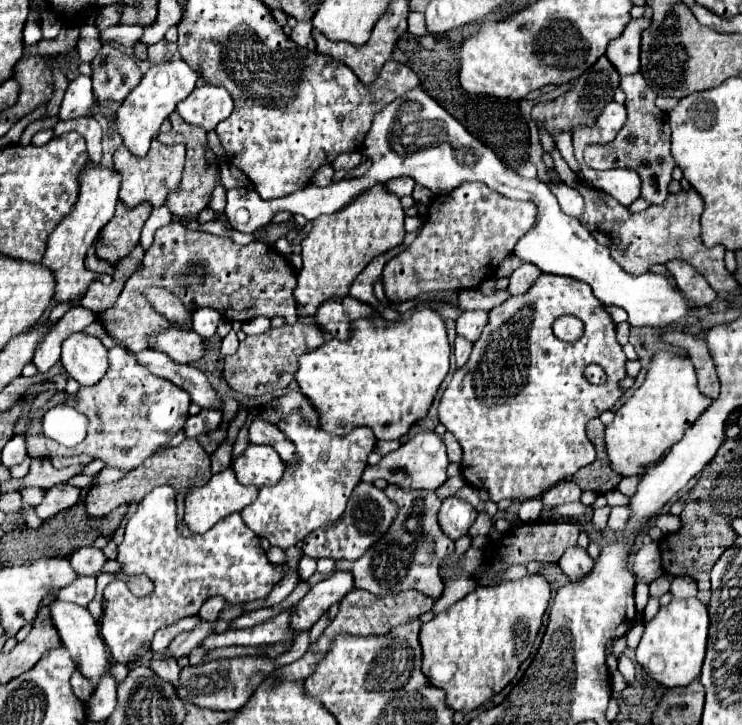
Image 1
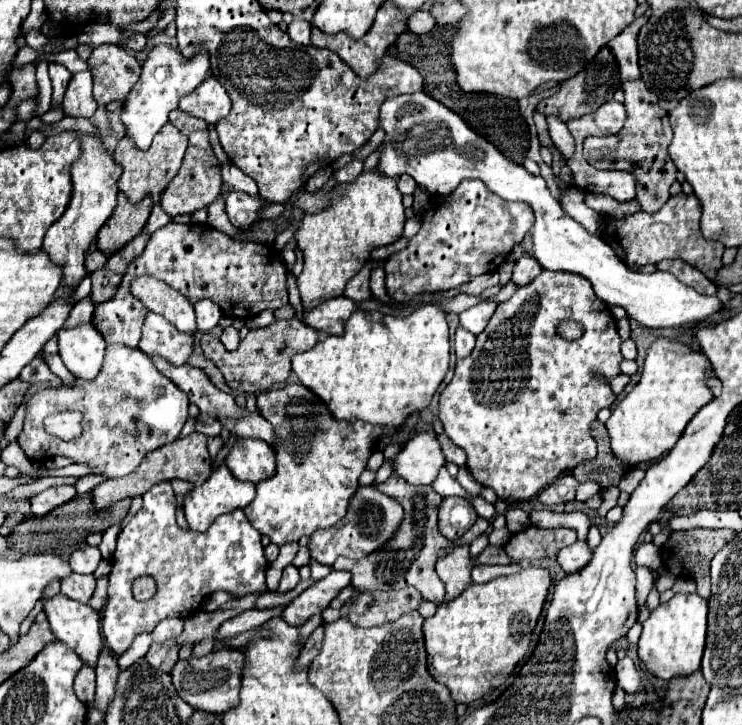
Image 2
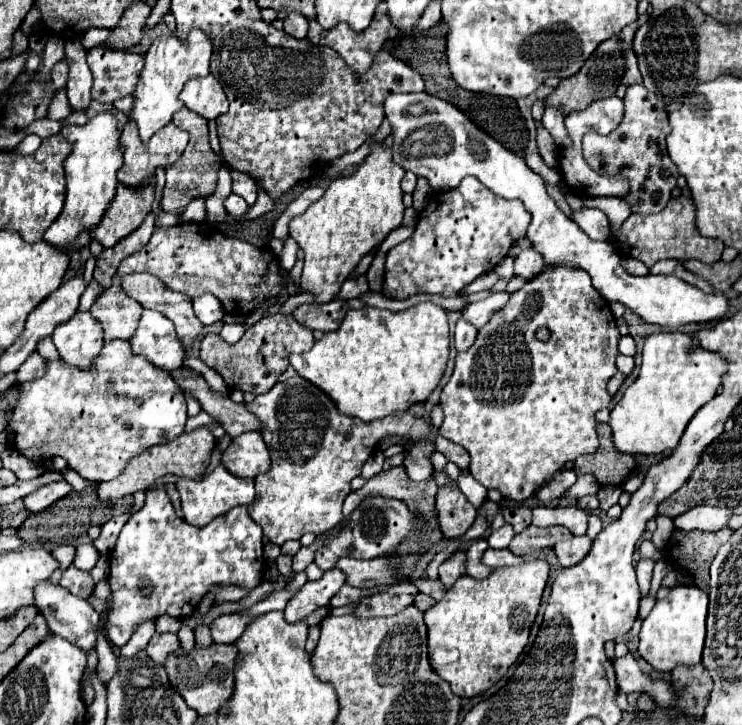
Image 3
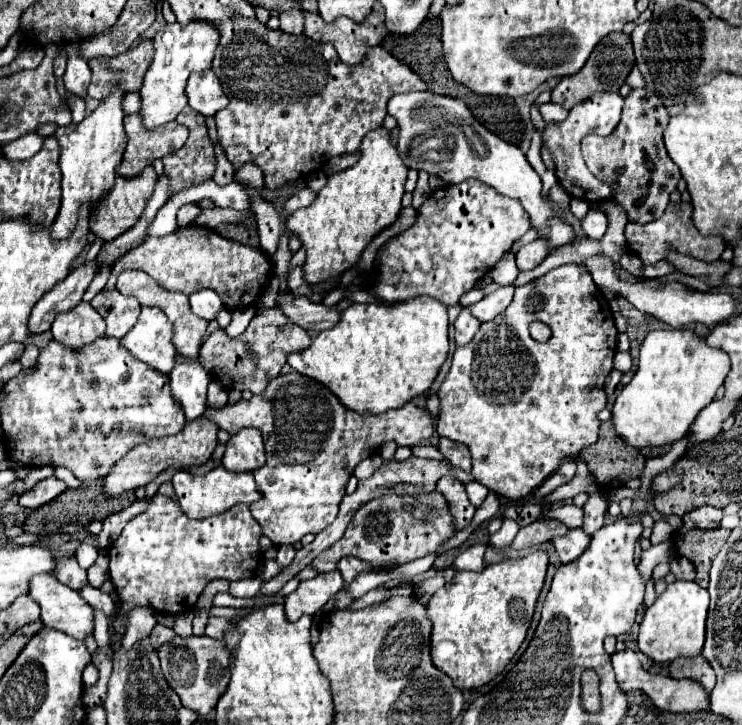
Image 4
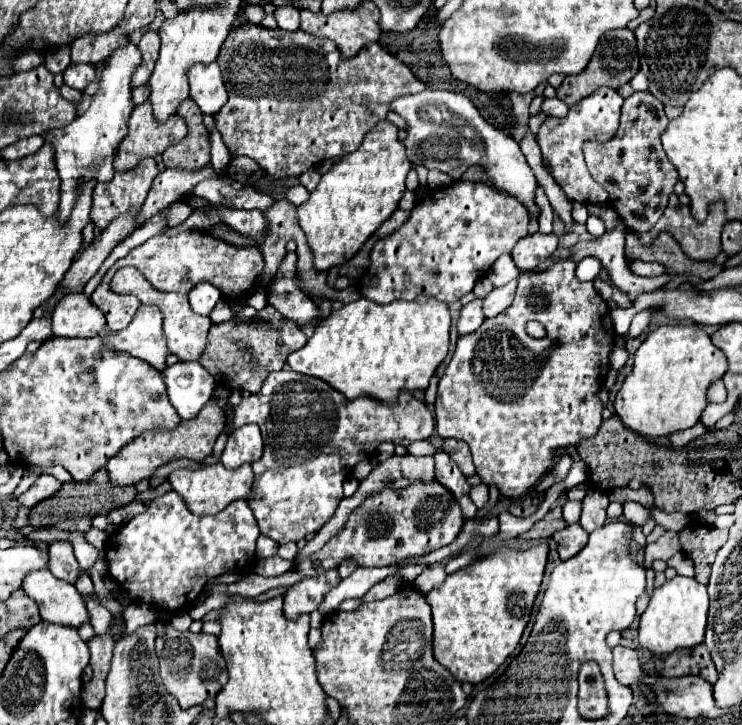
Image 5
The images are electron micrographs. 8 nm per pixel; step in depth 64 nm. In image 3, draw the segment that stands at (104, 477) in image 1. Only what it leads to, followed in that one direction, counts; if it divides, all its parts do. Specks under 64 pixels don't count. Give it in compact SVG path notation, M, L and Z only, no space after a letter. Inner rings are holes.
M65 471L62 473L65 481L67 481L73 488L74 491L80 492L87 486L96 484L95 482L83 479L78 473L71 471Z

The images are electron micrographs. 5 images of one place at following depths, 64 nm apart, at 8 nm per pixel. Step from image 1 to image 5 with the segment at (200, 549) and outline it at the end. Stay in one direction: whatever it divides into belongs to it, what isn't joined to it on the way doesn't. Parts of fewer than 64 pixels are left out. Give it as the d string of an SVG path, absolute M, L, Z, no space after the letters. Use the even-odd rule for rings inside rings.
M170 490L150 502L150 508L128 520L106 540L112 578L132 600L154 604L168 612L190 610L212 576L242 572L254 560L260 530L246 500L234 500L214 516L194 516L184 498Z

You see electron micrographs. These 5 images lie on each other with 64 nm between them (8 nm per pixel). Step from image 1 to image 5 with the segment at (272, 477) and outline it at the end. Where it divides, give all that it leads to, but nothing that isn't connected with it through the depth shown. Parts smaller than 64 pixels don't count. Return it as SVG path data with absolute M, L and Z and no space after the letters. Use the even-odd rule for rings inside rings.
M244 424L236 428L222 452L222 464L226 468L238 468L240 464L252 464L262 456L262 436L256 424Z

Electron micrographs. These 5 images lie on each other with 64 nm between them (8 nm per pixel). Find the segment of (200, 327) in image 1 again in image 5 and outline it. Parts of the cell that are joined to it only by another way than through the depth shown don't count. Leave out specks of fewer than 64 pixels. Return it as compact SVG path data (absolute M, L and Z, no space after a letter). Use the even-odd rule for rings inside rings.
M198 282L198 284L190 290L188 298L190 298L190 306L192 306L192 310L194 310L196 314L208 316L210 310L212 310L212 308L216 306L216 302L220 300L220 290L218 290L214 284L210 284L210 282Z

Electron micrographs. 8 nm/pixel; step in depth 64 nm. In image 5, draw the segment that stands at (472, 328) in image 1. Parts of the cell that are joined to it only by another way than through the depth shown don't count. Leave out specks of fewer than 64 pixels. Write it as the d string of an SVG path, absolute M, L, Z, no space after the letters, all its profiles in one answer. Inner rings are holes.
M516 280L508 282L506 286L494 288L486 298L484 298L484 316L492 318L500 312L504 312L512 300L514 300L514 292L516 292Z

